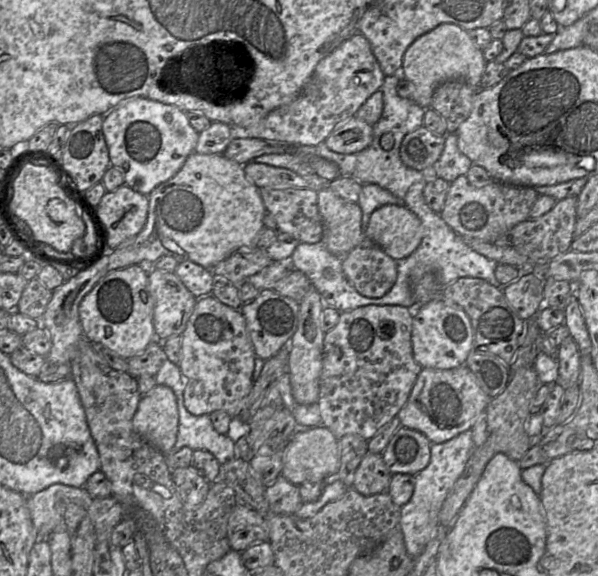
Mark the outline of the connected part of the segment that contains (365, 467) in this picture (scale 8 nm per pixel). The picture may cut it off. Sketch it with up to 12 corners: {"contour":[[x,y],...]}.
{"contour":[[367,452],[352,488],[387,492],[393,474],[382,454]]}

